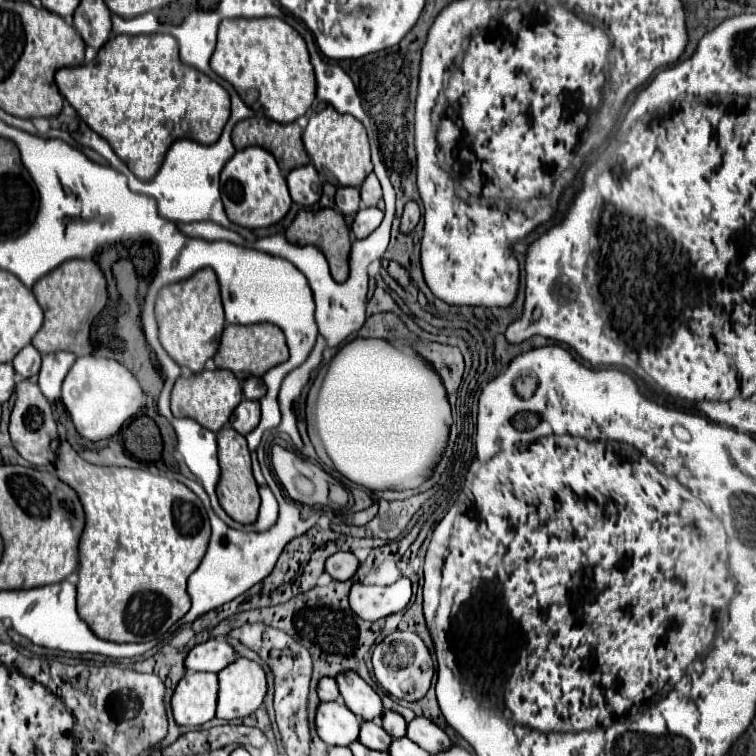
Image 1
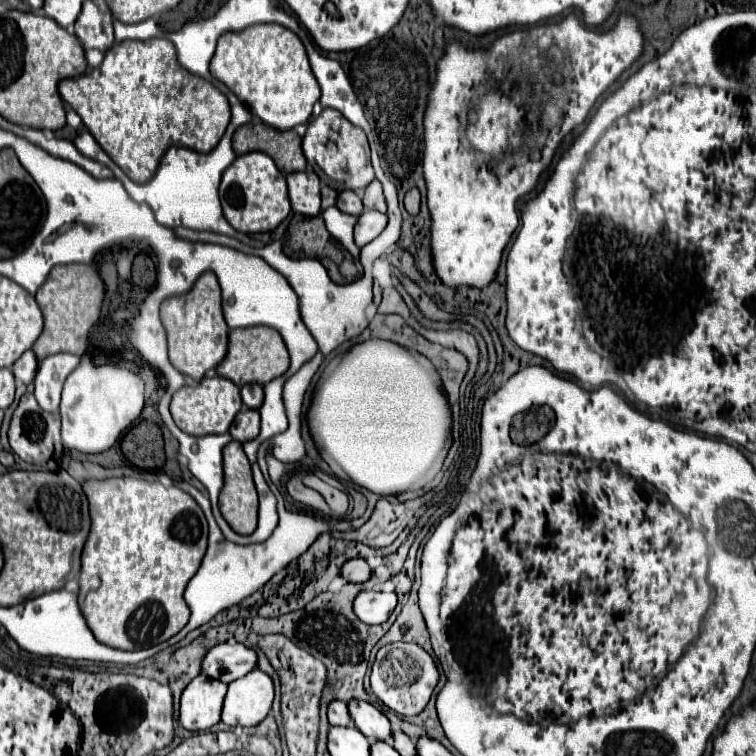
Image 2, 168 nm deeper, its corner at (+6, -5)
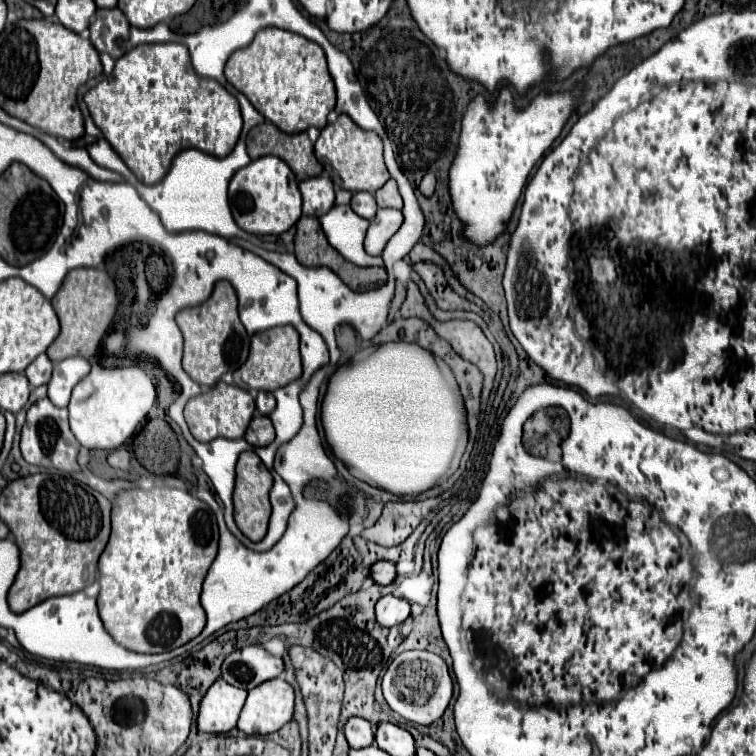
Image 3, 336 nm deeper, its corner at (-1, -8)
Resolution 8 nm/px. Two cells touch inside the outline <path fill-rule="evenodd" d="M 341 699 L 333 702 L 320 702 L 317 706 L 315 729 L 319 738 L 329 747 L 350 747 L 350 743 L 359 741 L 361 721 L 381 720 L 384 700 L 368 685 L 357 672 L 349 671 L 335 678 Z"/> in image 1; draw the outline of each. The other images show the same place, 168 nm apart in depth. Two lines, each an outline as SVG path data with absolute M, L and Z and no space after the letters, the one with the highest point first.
M349 671L335 678L341 701L360 721L381 720L384 700L357 672Z
M341 700L320 702L317 706L315 725L319 738L329 747L350 747L350 743L359 741L361 721Z

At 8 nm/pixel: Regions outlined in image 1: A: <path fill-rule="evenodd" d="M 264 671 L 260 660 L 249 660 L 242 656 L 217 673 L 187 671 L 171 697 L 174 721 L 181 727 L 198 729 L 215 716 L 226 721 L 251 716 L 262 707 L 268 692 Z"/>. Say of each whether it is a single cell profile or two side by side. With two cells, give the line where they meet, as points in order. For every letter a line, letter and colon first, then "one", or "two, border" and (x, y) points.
A: two, border (217, 673), (217, 694), (216, 715)

